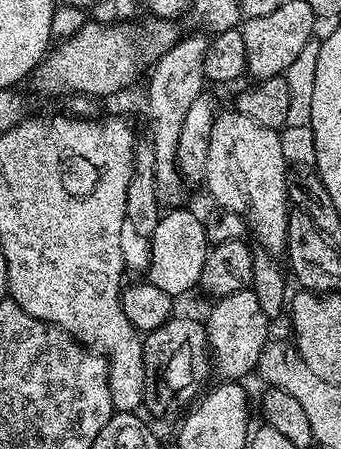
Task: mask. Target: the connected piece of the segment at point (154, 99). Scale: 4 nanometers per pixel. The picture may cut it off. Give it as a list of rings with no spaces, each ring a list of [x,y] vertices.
[[[189,34],[178,37],[173,47],[154,61],[148,71],[149,91],[145,94],[145,110],[149,113],[148,141],[155,154],[155,188],[162,207],[177,206],[185,198],[187,183],[181,177],[177,166],[177,145],[179,132],[183,132],[183,116],[187,116],[191,104],[206,89],[205,53],[210,39],[201,34]]]

